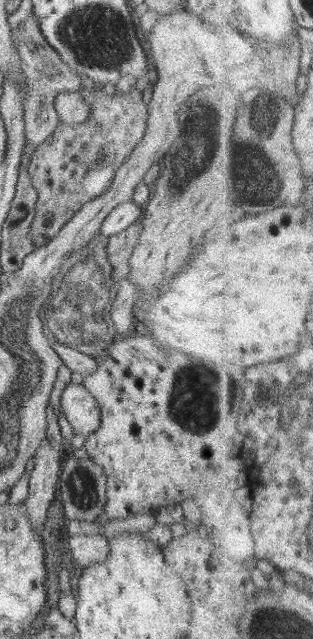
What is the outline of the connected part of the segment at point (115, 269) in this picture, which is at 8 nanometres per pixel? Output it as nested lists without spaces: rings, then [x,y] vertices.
[[[140,217],[125,231],[108,237],[107,259],[111,263],[111,280],[117,283],[129,273],[129,260],[140,242],[142,220]]]

